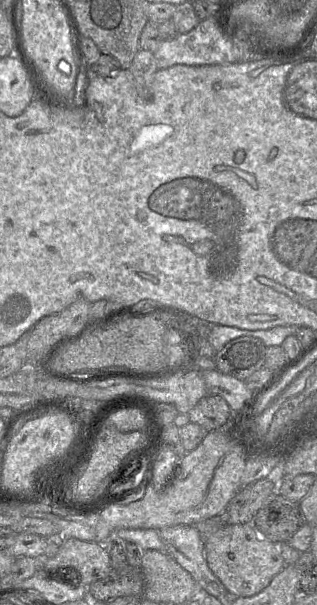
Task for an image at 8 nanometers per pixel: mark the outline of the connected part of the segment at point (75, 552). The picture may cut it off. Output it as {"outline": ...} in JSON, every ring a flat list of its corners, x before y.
{"outline":[[63,538,57,554,41,559,44,571,60,573,59,576,80,573,80,582,88,586,106,577,111,572,111,562,106,546,102,542]]}

